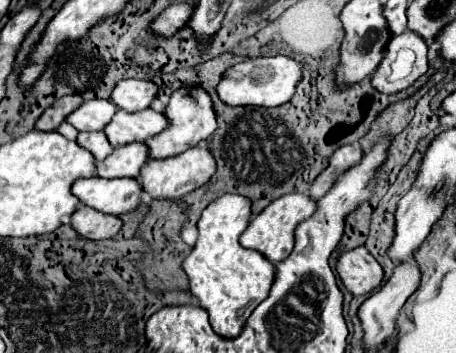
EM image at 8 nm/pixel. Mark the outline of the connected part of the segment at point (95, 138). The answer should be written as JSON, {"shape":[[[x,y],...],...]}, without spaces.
{"shape":[[[98,131],[98,133],[78,133],[76,143],[80,147],[88,149],[98,161],[106,159],[108,153],[112,153],[112,145],[108,143],[108,139],[106,139],[106,135],[102,131]]]}

